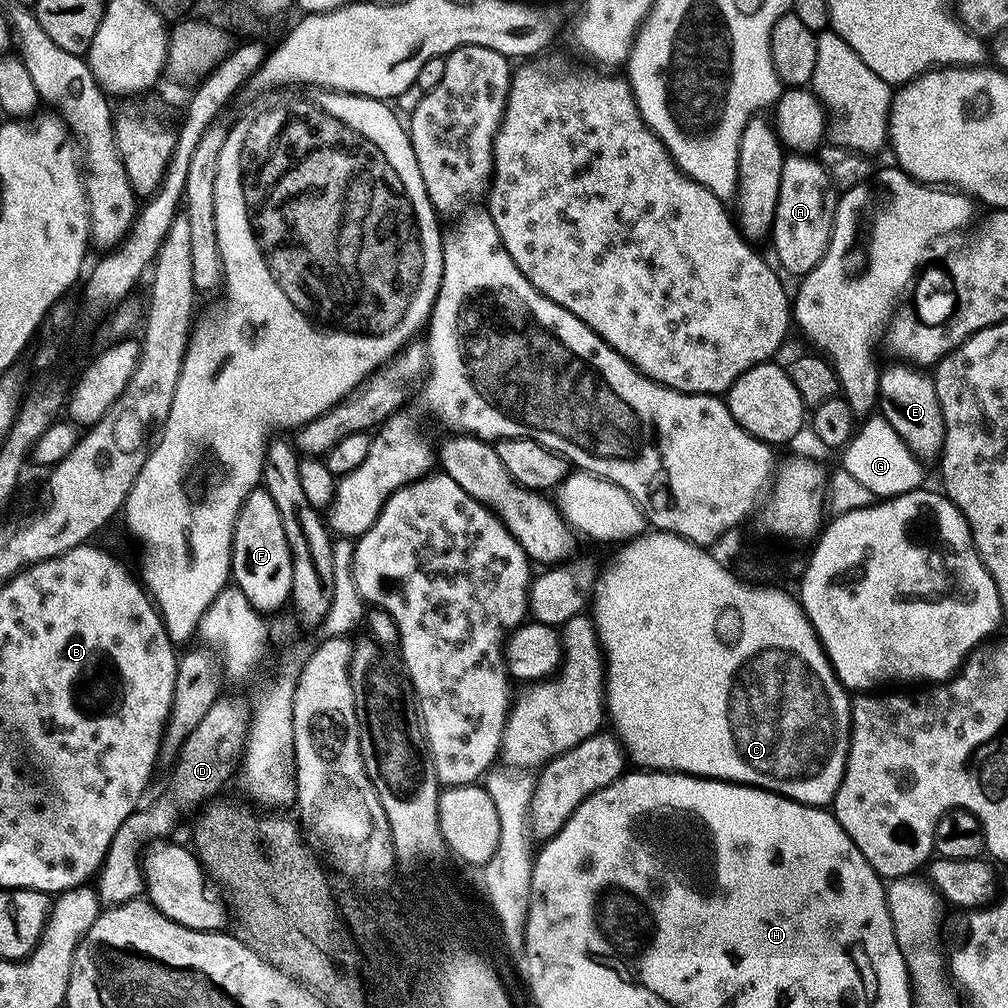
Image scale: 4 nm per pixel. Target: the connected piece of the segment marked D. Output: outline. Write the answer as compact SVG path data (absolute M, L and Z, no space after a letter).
M221 696L214 702L201 722L183 742L174 763L172 776L160 796L147 807L132 812L115 832L108 848L107 858L96 878L97 896L103 905L124 904L141 897L146 890L142 851L150 842L165 839L179 822L184 810L195 811L215 799L239 769L243 748L247 740L251 713L240 701Z

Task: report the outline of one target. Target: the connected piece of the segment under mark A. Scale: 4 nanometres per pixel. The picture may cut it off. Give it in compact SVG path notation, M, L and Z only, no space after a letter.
M792 154L785 159L782 166L782 182L778 186L778 206L776 217L772 223L770 241L776 247L776 256L780 259L779 267L795 278L803 278L807 272L814 270L818 262L826 254L828 243L832 237L832 223L836 220L836 201L838 189L832 183L830 174L821 166L819 159L808 154Z

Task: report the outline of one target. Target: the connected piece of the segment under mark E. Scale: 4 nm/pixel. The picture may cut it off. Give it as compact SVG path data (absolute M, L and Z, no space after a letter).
M892 362L888 369L885 367L880 374L878 412L886 422L890 422L890 426L894 426L894 434L906 442L917 460L936 462L944 449L946 422L942 418L935 379L924 372L927 371L907 362Z

